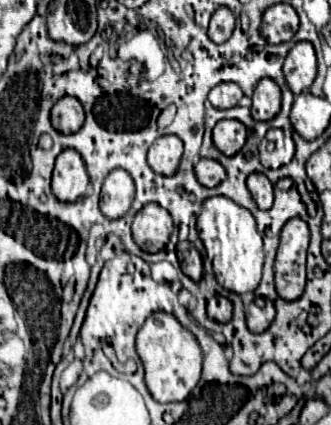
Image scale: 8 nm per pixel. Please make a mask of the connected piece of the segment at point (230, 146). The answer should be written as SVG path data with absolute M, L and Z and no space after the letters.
M236 119L218 121L214 127L214 145L224 155L236 155L246 143L246 127Z

